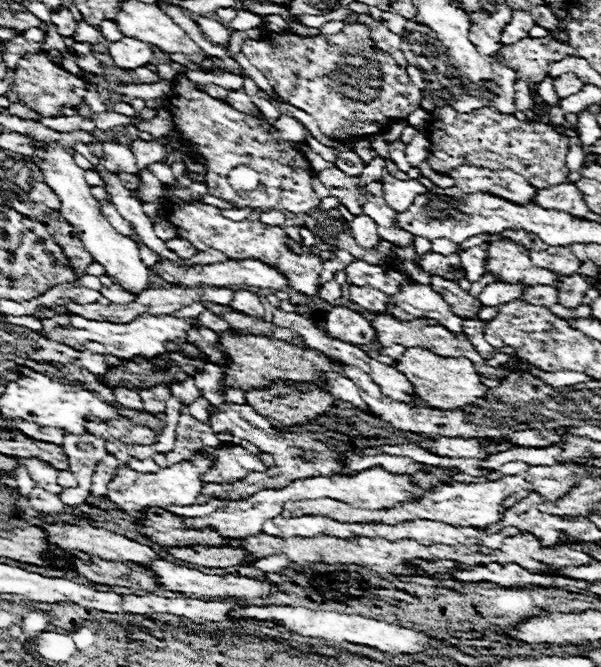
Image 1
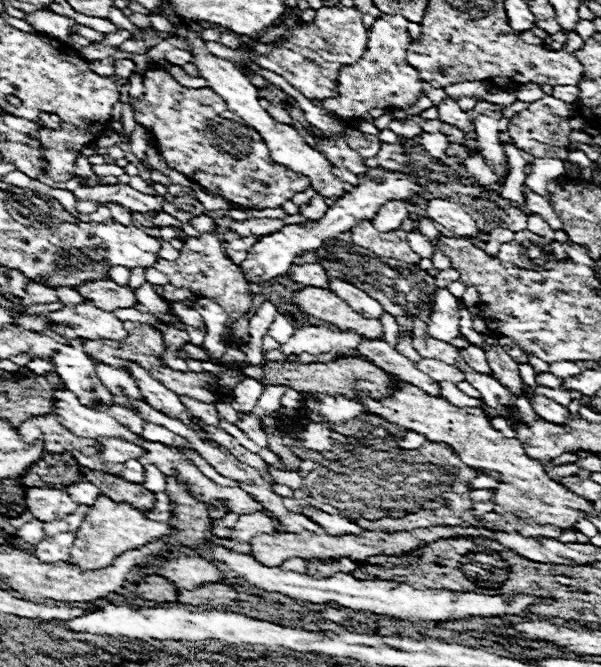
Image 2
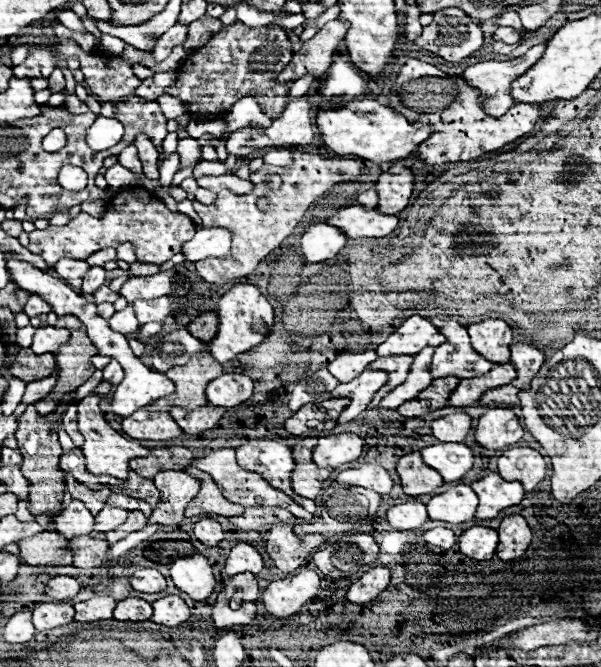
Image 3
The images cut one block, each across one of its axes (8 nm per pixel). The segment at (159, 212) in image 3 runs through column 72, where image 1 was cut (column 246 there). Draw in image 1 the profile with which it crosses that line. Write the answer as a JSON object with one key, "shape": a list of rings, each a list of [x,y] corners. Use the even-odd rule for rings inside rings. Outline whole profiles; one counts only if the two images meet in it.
{"shape":[[[170,202],[170,212],[176,212],[176,228],[178,228],[178,236],[186,238],[188,242],[192,242],[198,250],[204,248],[214,248],[224,252],[230,260],[246,260],[246,258],[254,258],[254,260],[264,260],[264,264],[272,264],[272,268],[280,268],[280,272],[284,272],[284,276],[288,276],[288,284],[308,296],[316,296],[318,288],[316,288],[316,280],[322,272],[322,262],[318,256],[296,256],[286,240],[286,232],[278,226],[268,226],[262,224],[260,220],[242,220],[242,222],[234,222],[230,218],[224,218],[220,214],[220,208],[216,206],[208,206],[202,202]]]}

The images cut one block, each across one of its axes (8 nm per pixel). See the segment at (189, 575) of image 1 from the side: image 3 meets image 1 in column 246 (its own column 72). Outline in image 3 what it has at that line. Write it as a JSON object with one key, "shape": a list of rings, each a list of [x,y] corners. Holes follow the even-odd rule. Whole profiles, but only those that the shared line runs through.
{"shape":[[[54,576],[46,586],[46,594],[56,600],[72,600],[78,594],[78,590],[80,590],[78,580],[70,576]]]}

